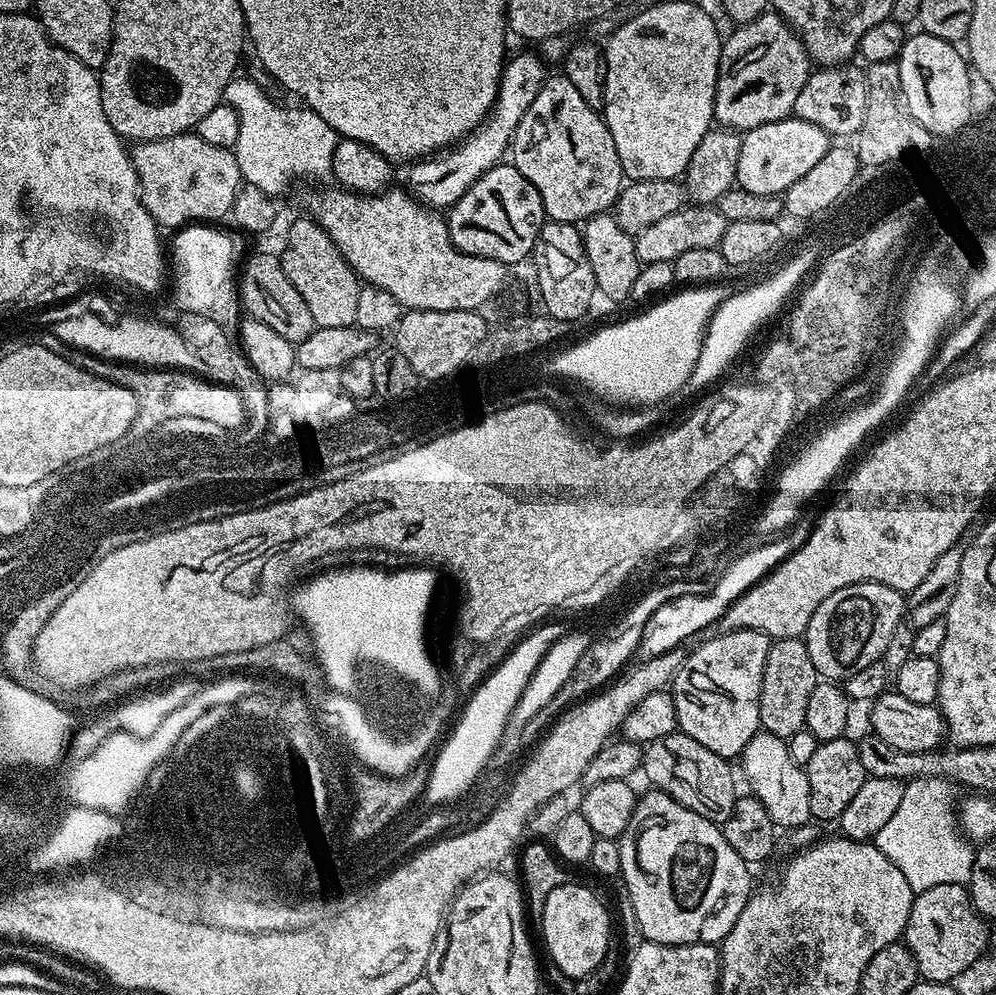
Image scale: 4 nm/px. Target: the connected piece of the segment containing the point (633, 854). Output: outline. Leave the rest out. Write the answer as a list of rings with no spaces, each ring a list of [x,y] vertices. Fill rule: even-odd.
[[[648,790],[645,796],[643,793],[637,799],[634,814],[618,843],[622,854],[622,887],[630,894],[630,902],[634,902],[634,914],[638,914],[638,926],[645,941],[653,944],[715,945],[723,942],[734,922],[738,922],[738,914],[742,914],[754,885],[748,873],[749,865],[734,854],[719,823],[680,805],[668,793]]]

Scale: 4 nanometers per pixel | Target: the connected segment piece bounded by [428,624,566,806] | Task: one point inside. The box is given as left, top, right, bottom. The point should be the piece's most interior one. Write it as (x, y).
(462, 758)

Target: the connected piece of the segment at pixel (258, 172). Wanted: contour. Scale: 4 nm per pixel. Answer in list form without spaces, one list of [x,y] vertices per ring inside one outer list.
[[[243,74],[232,77],[224,91],[223,103],[238,114],[238,142],[234,151],[244,184],[253,184],[267,196],[280,198],[291,180],[326,176],[331,171],[331,160],[340,137],[320,115],[303,106],[283,108],[275,104]]]

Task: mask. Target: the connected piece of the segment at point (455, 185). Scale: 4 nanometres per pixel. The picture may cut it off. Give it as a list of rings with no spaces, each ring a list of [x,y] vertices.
[[[535,51],[532,52],[520,52],[513,60],[511,57],[505,63],[504,73],[500,75],[496,103],[483,127],[473,132],[463,141],[462,146],[455,150],[415,161],[407,169],[407,187],[420,203],[437,210],[451,208],[482,173],[505,159],[512,143],[512,135],[516,132],[518,122],[522,122],[522,114],[526,114],[530,102],[538,98],[538,90],[542,90],[546,79],[545,61]]]

